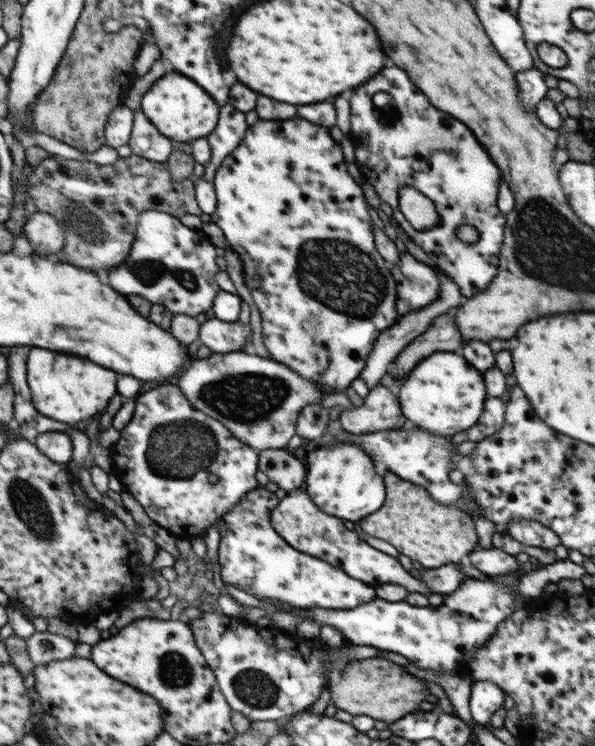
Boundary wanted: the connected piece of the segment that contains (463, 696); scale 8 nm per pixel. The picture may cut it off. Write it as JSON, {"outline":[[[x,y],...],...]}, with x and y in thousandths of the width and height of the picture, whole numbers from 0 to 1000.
{"outline":[[[686,890],[676,894],[686,903],[703,909],[713,909],[716,913],[729,914],[741,920],[751,930],[758,945],[773,964],[790,973],[795,972],[795,964],[788,948],[792,920],[795,910],[780,903],[743,903],[736,901],[703,895],[701,891]]]}

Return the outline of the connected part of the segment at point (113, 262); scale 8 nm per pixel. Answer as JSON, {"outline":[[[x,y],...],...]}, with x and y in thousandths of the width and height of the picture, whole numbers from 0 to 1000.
{"outline":[[[222,206],[217,212],[200,210],[192,221],[165,223],[158,217],[129,217],[108,212],[74,214],[61,223],[57,231],[47,236],[44,259],[50,268],[55,267],[62,282],[91,288],[101,302],[108,303],[108,336],[114,353],[155,365],[182,365],[198,358],[218,343],[227,318],[232,316],[232,295],[245,282],[276,283],[284,288],[303,292],[311,287],[341,286],[334,273],[329,273],[328,244],[333,239],[316,236],[306,244],[286,241],[289,236],[276,228],[276,220],[252,217],[252,213],[237,212]]]}

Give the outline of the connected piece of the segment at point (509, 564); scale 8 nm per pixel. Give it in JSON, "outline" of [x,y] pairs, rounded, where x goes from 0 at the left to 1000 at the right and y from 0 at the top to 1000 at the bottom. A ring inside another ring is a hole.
{"outline":[[[834,733],[803,735],[790,743],[790,756],[820,772],[857,769],[879,763],[864,744]]]}

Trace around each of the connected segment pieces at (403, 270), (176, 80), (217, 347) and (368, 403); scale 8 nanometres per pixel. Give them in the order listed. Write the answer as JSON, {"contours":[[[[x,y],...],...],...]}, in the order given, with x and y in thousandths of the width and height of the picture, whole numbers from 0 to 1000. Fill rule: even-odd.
{"contours":[[[[679,338],[671,351],[655,361],[662,371],[669,425],[706,416],[739,397],[736,366],[719,354],[703,351],[696,343]]],[[[296,95],[279,98],[272,105],[255,111],[240,127],[235,142],[247,154],[250,164],[286,189],[318,193],[321,188],[348,185],[363,172],[366,164],[366,142],[363,137],[314,101]]],[[[360,425],[348,428],[336,437],[336,458],[350,464],[356,473],[383,475],[400,472],[415,464],[424,469],[420,460],[420,436],[397,432],[376,432]]],[[[652,515],[622,521],[612,542],[603,546],[576,547],[568,563],[571,572],[590,582],[672,575],[684,563],[669,534],[649,517]]]]}

